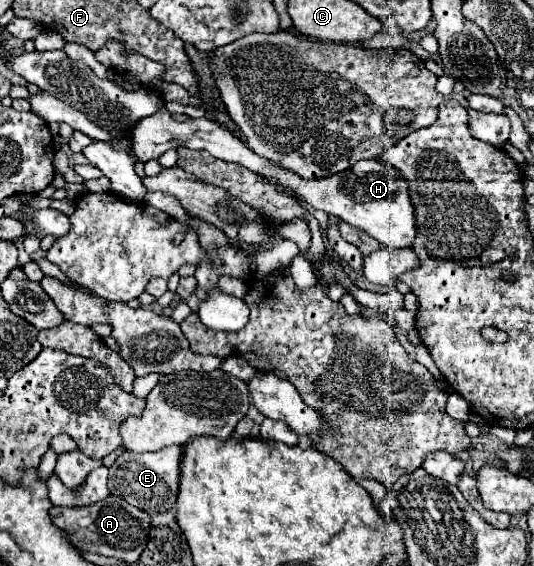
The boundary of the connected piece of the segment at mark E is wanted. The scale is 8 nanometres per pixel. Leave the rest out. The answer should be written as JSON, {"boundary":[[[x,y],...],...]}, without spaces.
{"boundary":[[[172,445],[160,449],[156,453],[122,453],[116,463],[110,467],[110,483],[108,489],[116,497],[128,501],[130,505],[154,515],[176,507],[178,497],[178,475],[180,461],[184,455],[184,445]]]}

